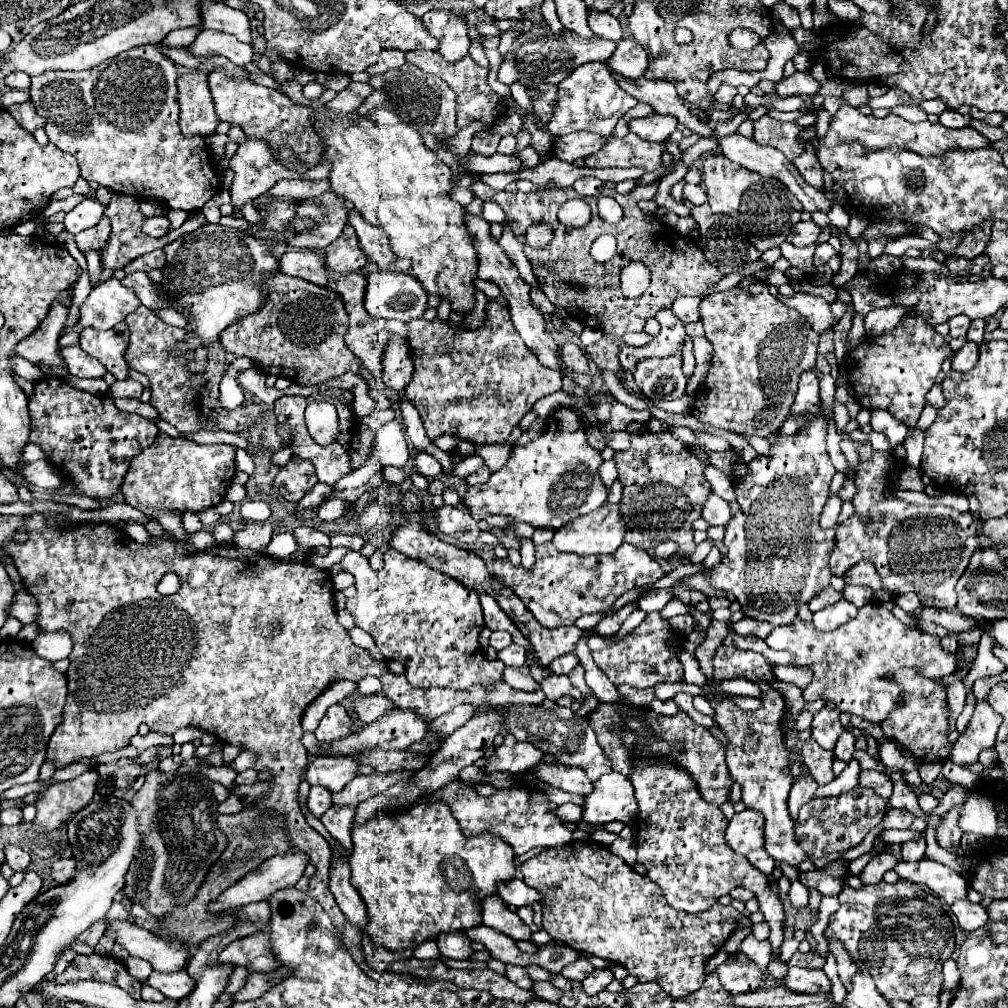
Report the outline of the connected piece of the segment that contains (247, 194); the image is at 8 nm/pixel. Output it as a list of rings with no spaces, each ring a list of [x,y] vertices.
[[[248,137],[244,139],[244,143],[238,147],[236,155],[232,157],[230,169],[234,169],[234,173],[236,173],[234,175],[234,185],[230,189],[230,199],[232,199],[230,203],[234,207],[234,217],[236,219],[244,217],[242,215],[242,207],[248,201],[268,193],[276,185],[276,181],[280,181],[280,179],[300,179],[303,177],[288,169],[280,169],[280,165],[276,165],[276,161],[272,161],[272,151],[268,149],[268,145],[262,139],[248,139]]]

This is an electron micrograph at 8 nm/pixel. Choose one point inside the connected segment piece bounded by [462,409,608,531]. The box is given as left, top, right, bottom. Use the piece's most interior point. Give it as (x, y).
(559, 467)

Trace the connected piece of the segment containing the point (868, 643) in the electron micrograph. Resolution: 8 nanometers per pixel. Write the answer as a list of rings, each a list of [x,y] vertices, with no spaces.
[[[876,601],[860,607],[852,621],[830,633],[812,629],[812,621],[806,623],[796,617],[792,625],[774,627],[766,643],[772,649],[794,653],[794,665],[812,667],[814,679],[804,691],[804,701],[832,701],[838,711],[848,711],[876,725],[902,703],[902,687],[890,679],[896,669],[916,667],[930,679],[952,675],[956,671],[956,657],[940,645],[940,637],[908,629]]]

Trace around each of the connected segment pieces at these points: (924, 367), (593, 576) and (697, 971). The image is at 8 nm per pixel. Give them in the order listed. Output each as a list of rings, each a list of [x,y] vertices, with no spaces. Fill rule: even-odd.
[[[906,317],[904,321],[900,321],[900,325],[892,333],[884,333],[878,337],[866,337],[856,349],[848,353],[846,357],[848,383],[854,389],[854,397],[858,399],[862,409],[866,411],[886,409],[906,427],[916,427],[916,421],[926,405],[926,393],[936,383],[936,375],[940,373],[944,359],[948,359],[950,355],[952,355],[950,345],[944,341],[942,335],[930,329],[926,321],[922,321],[920,317]]]
[[[544,543],[536,547],[536,565],[532,571],[526,571],[522,565],[514,567],[508,559],[494,559],[492,571],[504,587],[512,589],[522,599],[522,603],[546,629],[574,625],[574,621],[584,613],[602,613],[626,591],[654,583],[664,575],[662,567],[652,561],[646,551],[628,543],[622,543],[616,553],[600,557],[560,553],[552,543]]]
[[[570,841],[570,843],[562,845],[562,847],[548,847],[548,849],[544,849],[540,855],[536,855],[536,857],[524,861],[522,867],[520,867],[520,871],[522,871],[522,875],[524,875],[524,883],[526,883],[528,887],[532,887],[532,889],[538,889],[538,891],[544,895],[544,929],[550,933],[550,937],[552,937],[554,941],[560,941],[560,943],[572,947],[572,949],[578,951],[578,953],[594,955],[594,957],[600,957],[600,959],[606,959],[606,961],[624,965],[624,967],[630,971],[630,975],[636,975],[636,977],[638,977],[638,981],[642,981],[642,983],[644,983],[644,981],[656,981],[656,983],[662,985],[662,989],[664,989],[670,997],[678,997],[678,999],[682,999],[682,997],[694,993],[696,989],[700,989],[700,985],[704,983],[704,975],[706,975],[706,973],[704,973],[704,963],[706,963],[706,961],[726,943],[726,939],[734,933],[736,921],[742,921],[746,927],[750,927],[750,919],[744,917],[744,915],[740,915],[740,913],[738,913],[734,907],[730,907],[730,905],[720,905],[720,903],[716,903],[716,905],[712,905],[712,909],[702,911],[702,913],[684,913],[684,911],[672,909],[672,907],[664,901],[664,895],[660,893],[660,887],[658,887],[654,881],[650,881],[650,877],[636,873],[636,871],[634,871],[630,865],[626,865],[620,857],[612,855],[612,853],[608,851],[608,847],[604,847],[604,845],[600,845],[600,843],[594,843],[594,841]]]

